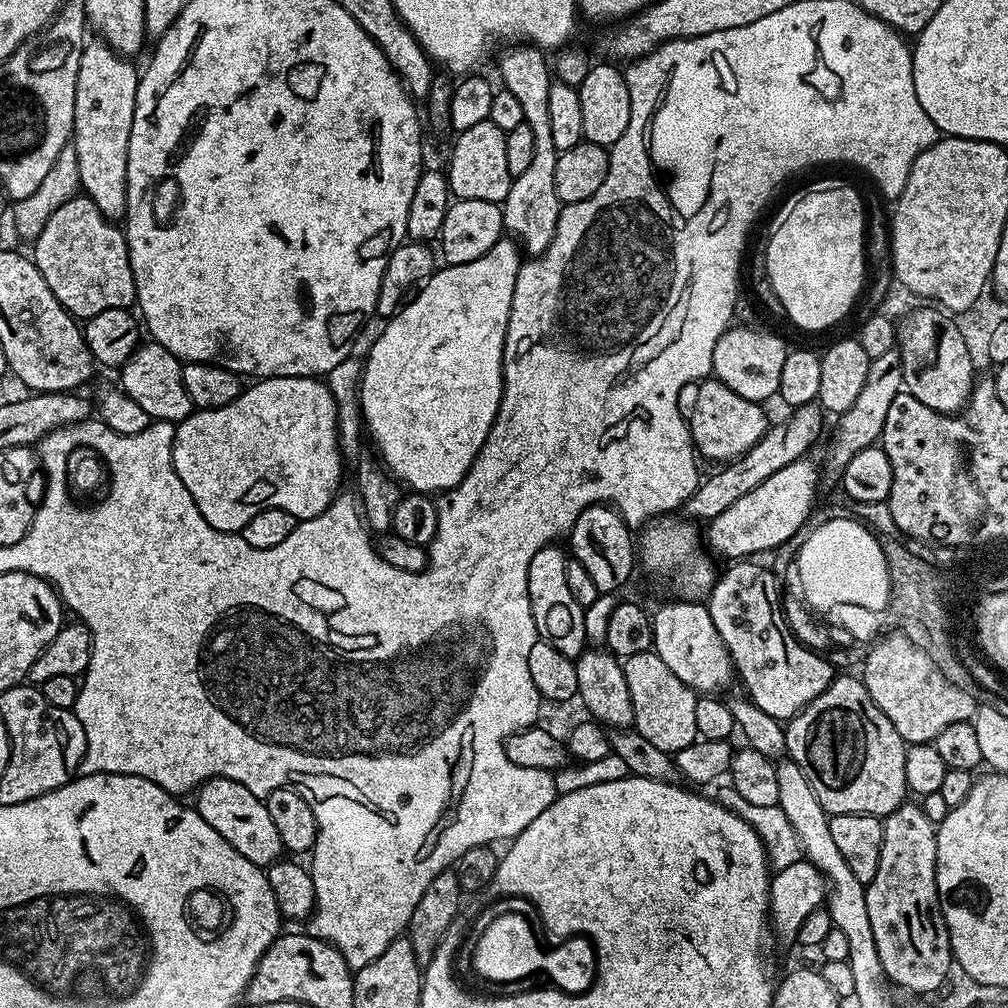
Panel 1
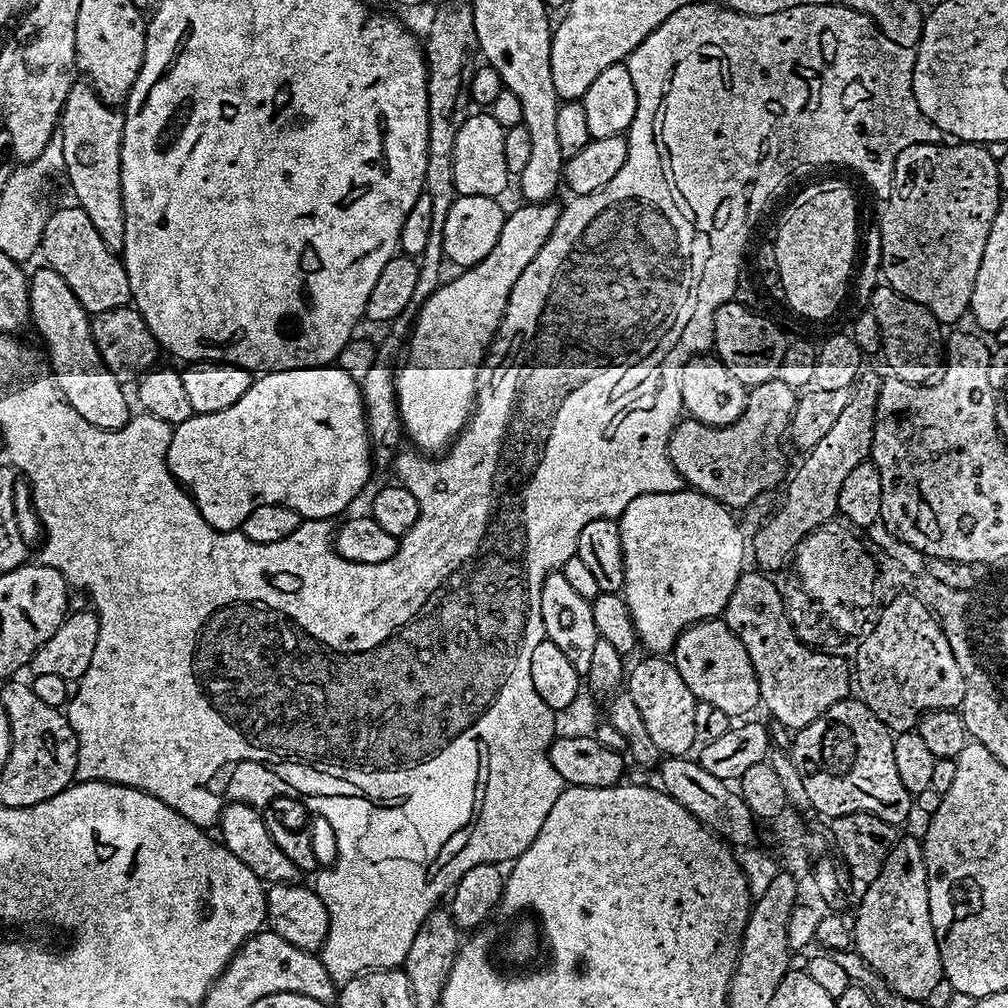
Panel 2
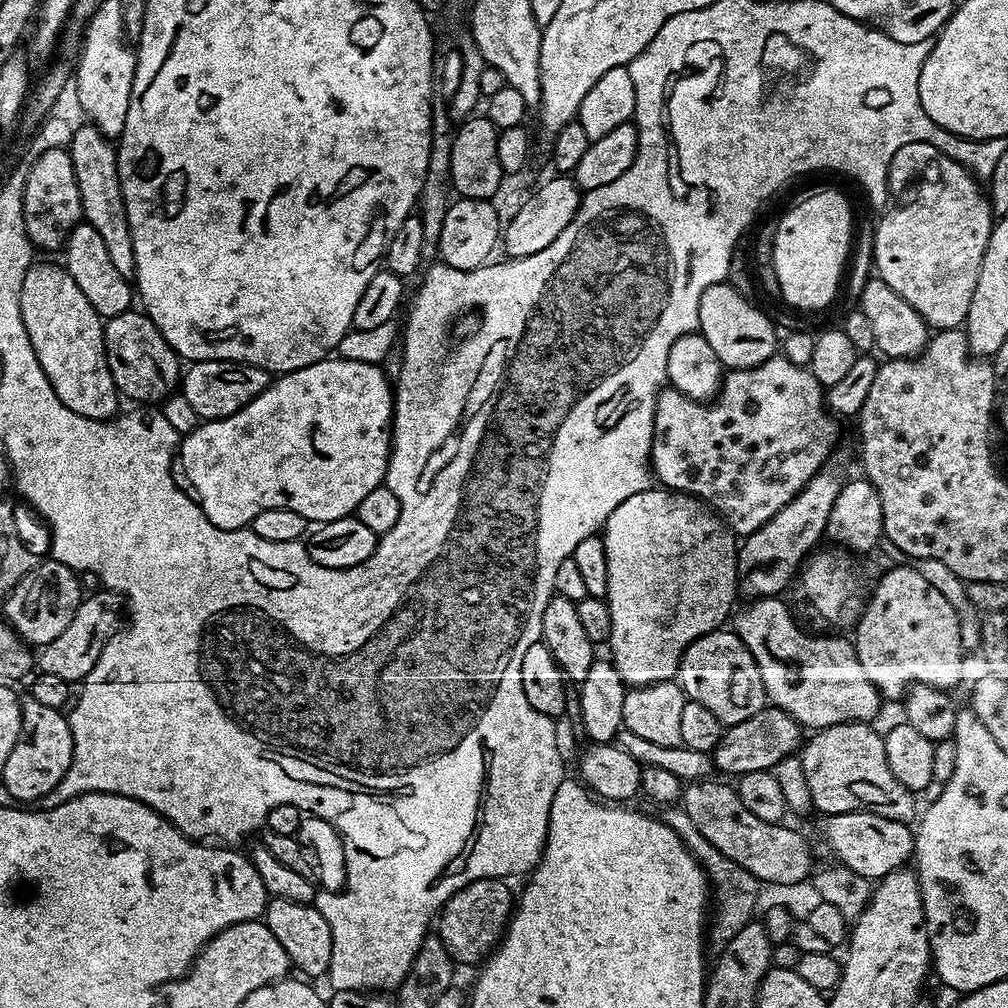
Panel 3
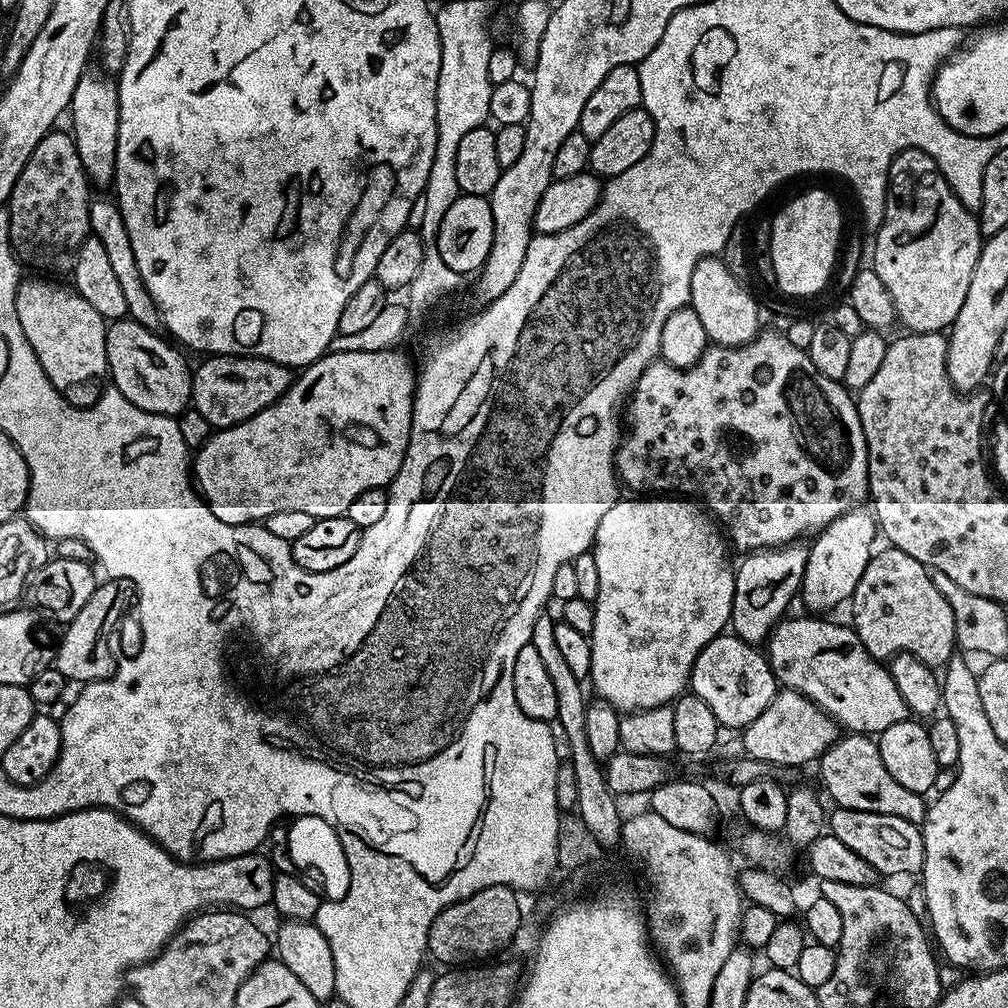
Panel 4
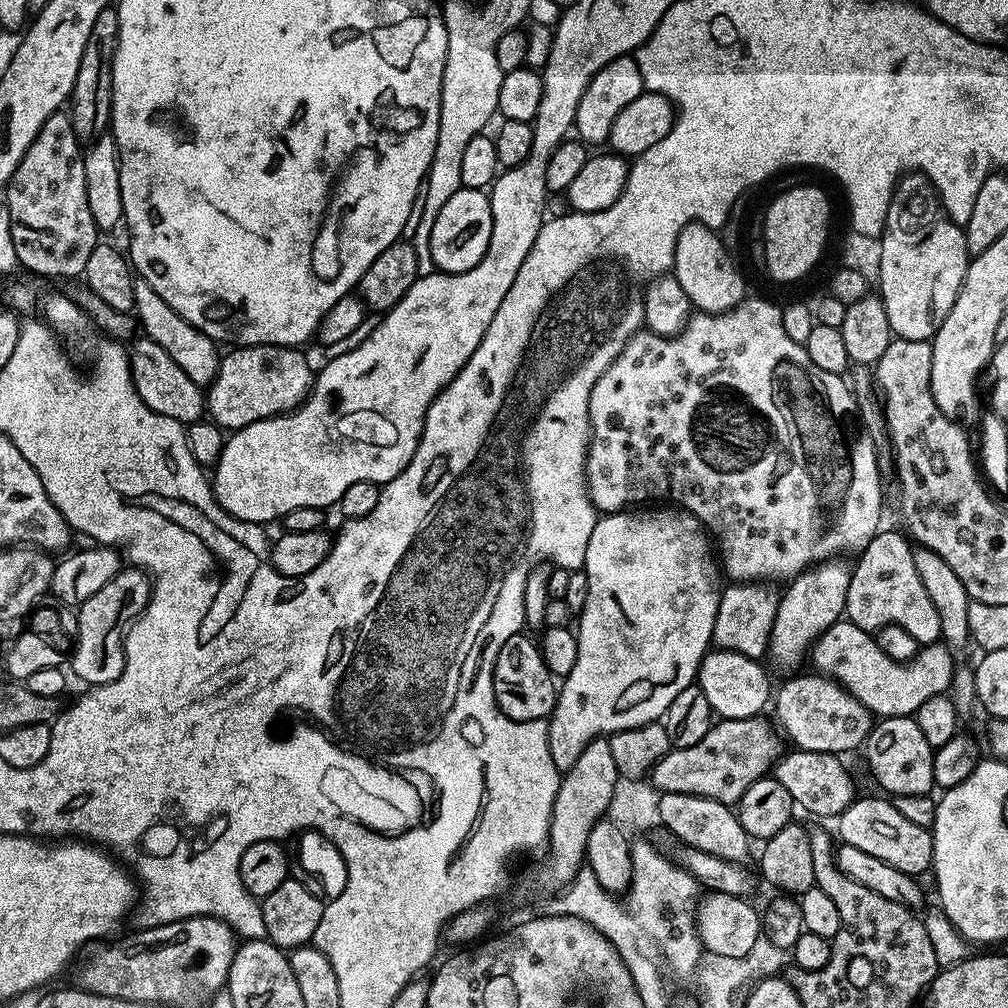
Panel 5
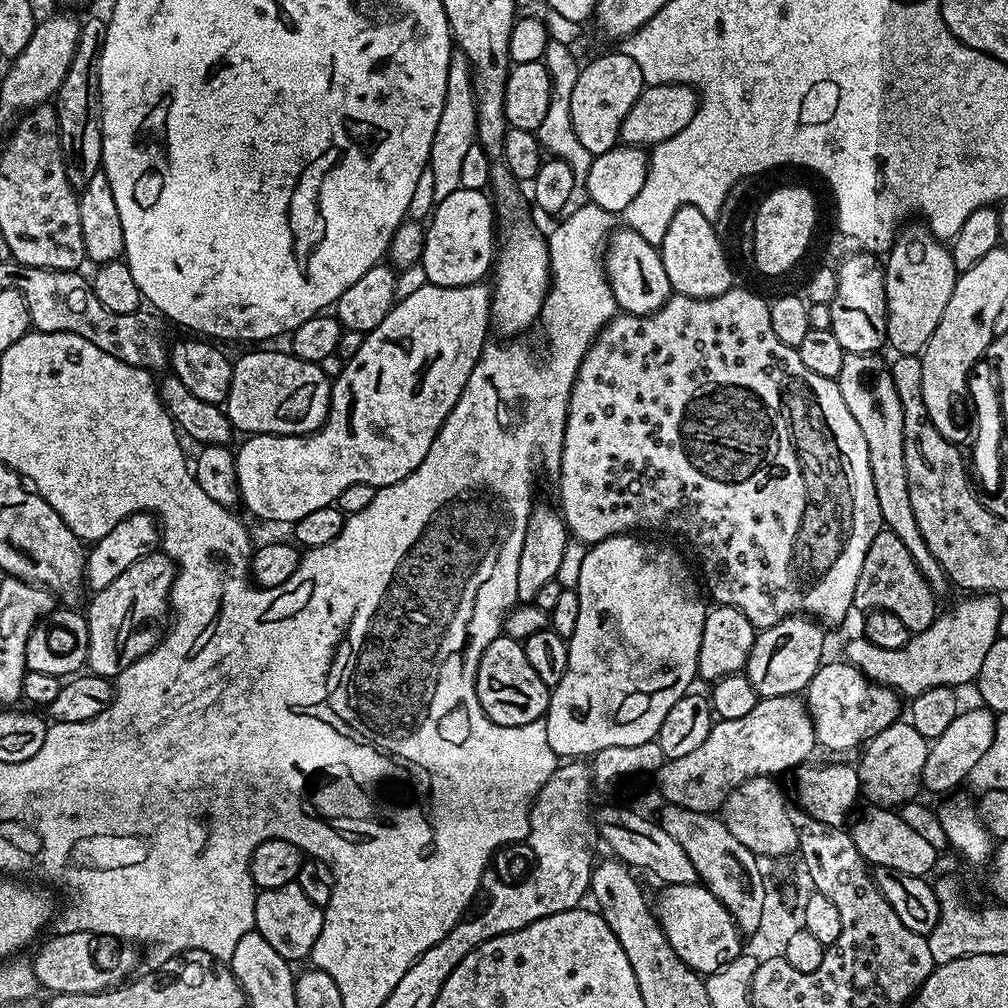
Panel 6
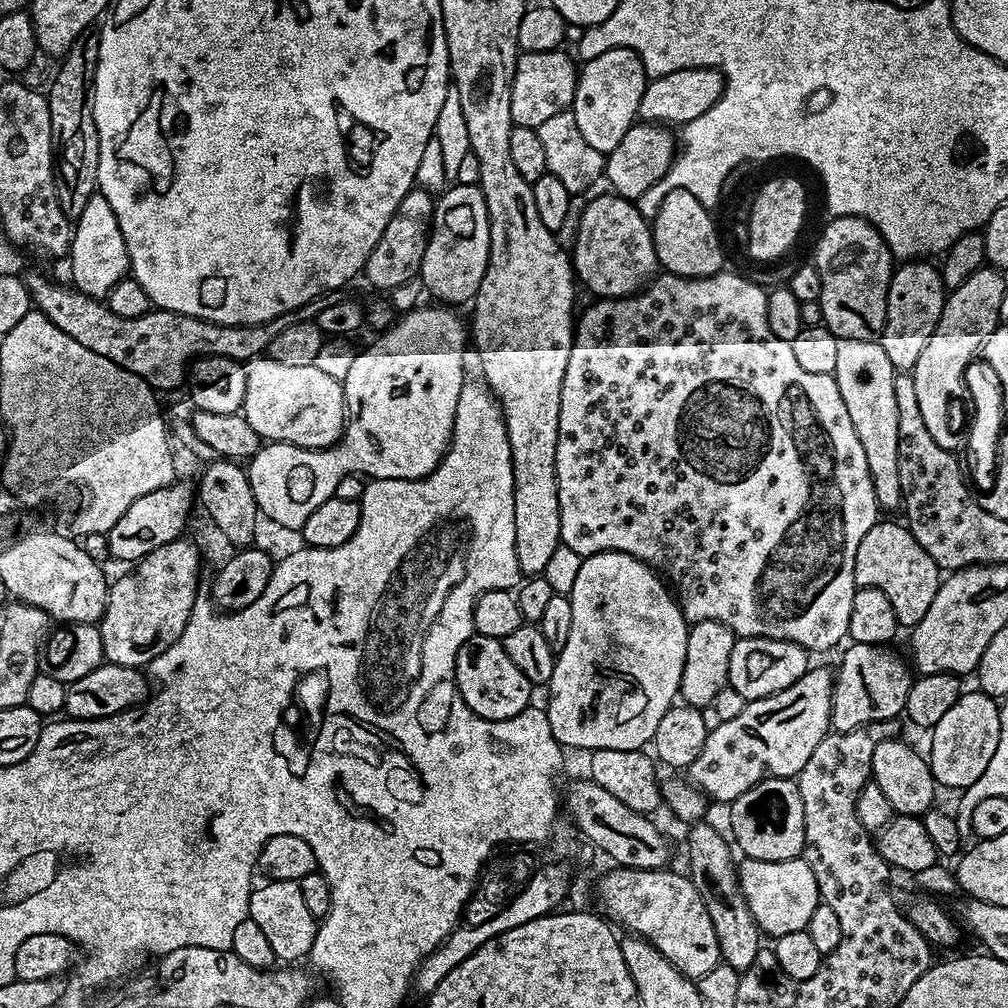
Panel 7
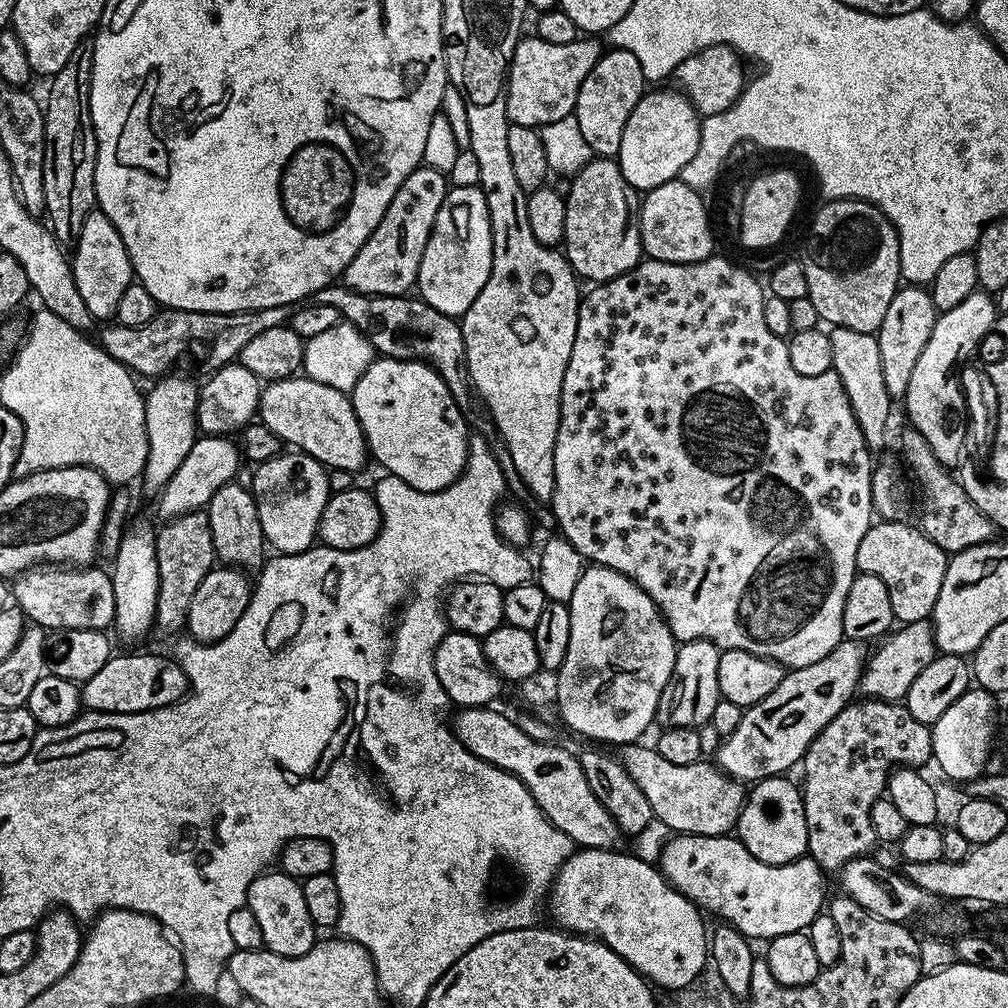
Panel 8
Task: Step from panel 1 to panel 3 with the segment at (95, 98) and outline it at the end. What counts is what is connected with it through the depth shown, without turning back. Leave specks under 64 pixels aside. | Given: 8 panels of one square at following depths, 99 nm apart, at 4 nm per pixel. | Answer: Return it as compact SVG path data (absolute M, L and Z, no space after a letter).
M84 122L81 128L77 127L73 131L72 143L67 145L67 149L74 162L74 178L78 178L78 194L82 194L83 219L94 226L94 230L98 230L118 274L135 277L134 242L130 234L113 141L100 133L91 122Z

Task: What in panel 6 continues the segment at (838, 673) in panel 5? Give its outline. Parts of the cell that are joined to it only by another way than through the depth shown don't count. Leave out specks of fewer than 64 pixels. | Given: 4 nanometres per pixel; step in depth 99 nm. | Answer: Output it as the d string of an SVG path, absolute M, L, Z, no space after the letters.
M968 594L949 612L941 611L926 630L909 635L898 650L882 650L874 642L857 638L845 646L843 659L874 684L881 685L904 698L913 698L931 687L971 685L982 670L990 646L1000 635L1002 609L995 595Z

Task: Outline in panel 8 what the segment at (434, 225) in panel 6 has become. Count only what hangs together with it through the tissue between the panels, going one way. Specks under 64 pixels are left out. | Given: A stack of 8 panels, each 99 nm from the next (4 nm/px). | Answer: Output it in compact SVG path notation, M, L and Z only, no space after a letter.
M478 186L449 187L418 266L419 299L447 316L464 316L466 310L474 306L474 298L482 294L482 286L486 286L491 269L492 231L482 190Z

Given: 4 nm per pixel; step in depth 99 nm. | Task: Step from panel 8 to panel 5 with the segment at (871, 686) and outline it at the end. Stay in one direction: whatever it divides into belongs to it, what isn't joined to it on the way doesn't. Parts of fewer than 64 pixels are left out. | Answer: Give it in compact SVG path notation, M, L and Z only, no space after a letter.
M819 675L812 676L796 676L793 680L788 680L780 689L774 692L774 708L776 704L776 720L780 723L779 731L786 737L788 735L789 745L795 746L802 752L835 752L837 754L845 754L844 752L852 752L861 747L867 741L868 735L872 733L872 725L874 717L868 709L848 695L839 684Z

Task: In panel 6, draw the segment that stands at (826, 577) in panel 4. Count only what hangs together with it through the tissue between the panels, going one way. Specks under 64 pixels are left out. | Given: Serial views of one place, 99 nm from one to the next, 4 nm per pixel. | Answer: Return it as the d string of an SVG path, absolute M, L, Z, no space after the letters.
M803 614L787 616L780 624L757 631L750 658L743 670L750 686L754 686L757 697L803 693L825 659L823 631L825 629L815 619Z

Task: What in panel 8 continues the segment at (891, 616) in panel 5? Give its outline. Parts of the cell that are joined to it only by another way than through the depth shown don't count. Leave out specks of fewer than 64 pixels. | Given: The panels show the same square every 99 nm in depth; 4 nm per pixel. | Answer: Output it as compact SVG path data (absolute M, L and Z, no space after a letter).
M884 520L873 523L866 530L866 538L858 542L858 558L856 566L860 572L874 574L886 585L886 594L890 594L890 606L892 615L901 625L919 620L927 620L934 610L934 602L938 602L938 594L942 591L942 578L946 578L946 566L950 559L949 553L943 552L915 523L901 522L899 520Z

